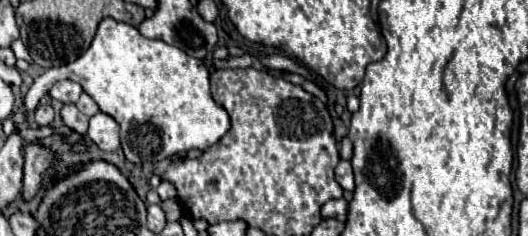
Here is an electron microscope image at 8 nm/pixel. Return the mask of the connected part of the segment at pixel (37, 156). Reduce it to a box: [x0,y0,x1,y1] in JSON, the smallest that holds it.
[21,142,55,202]

